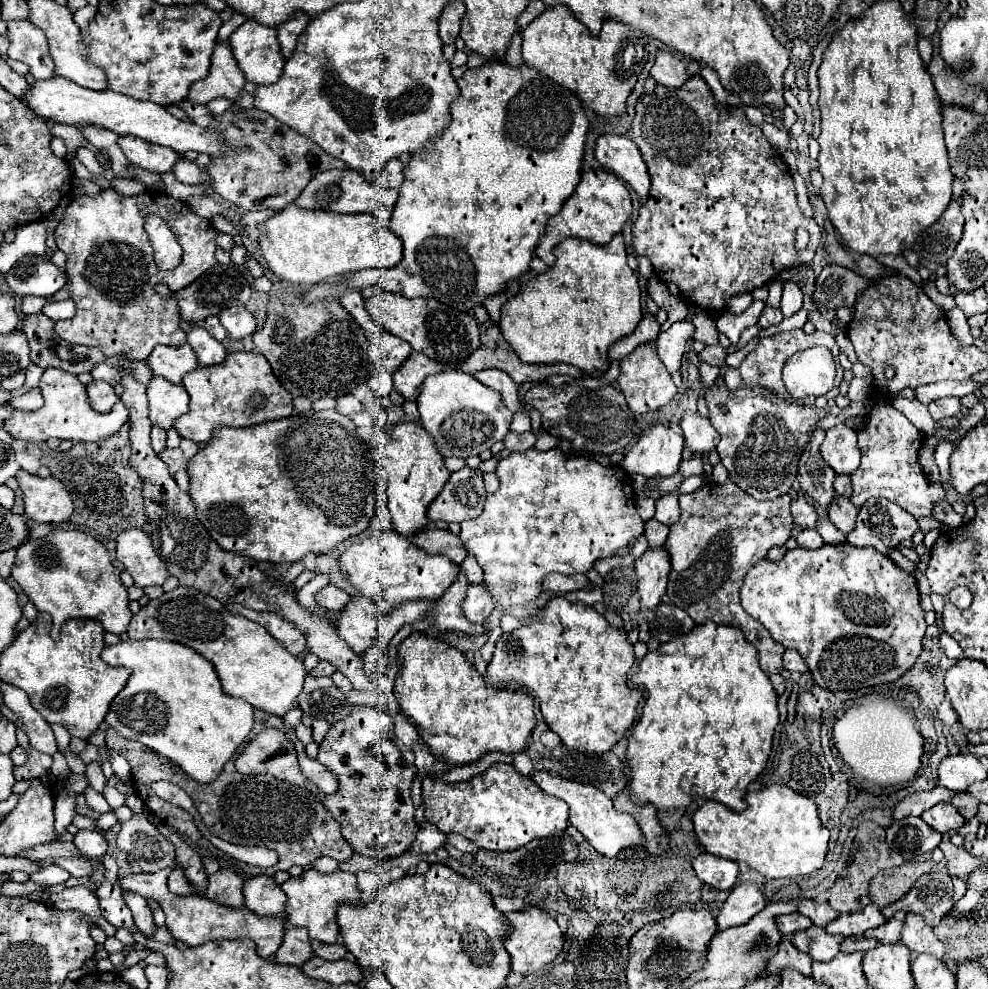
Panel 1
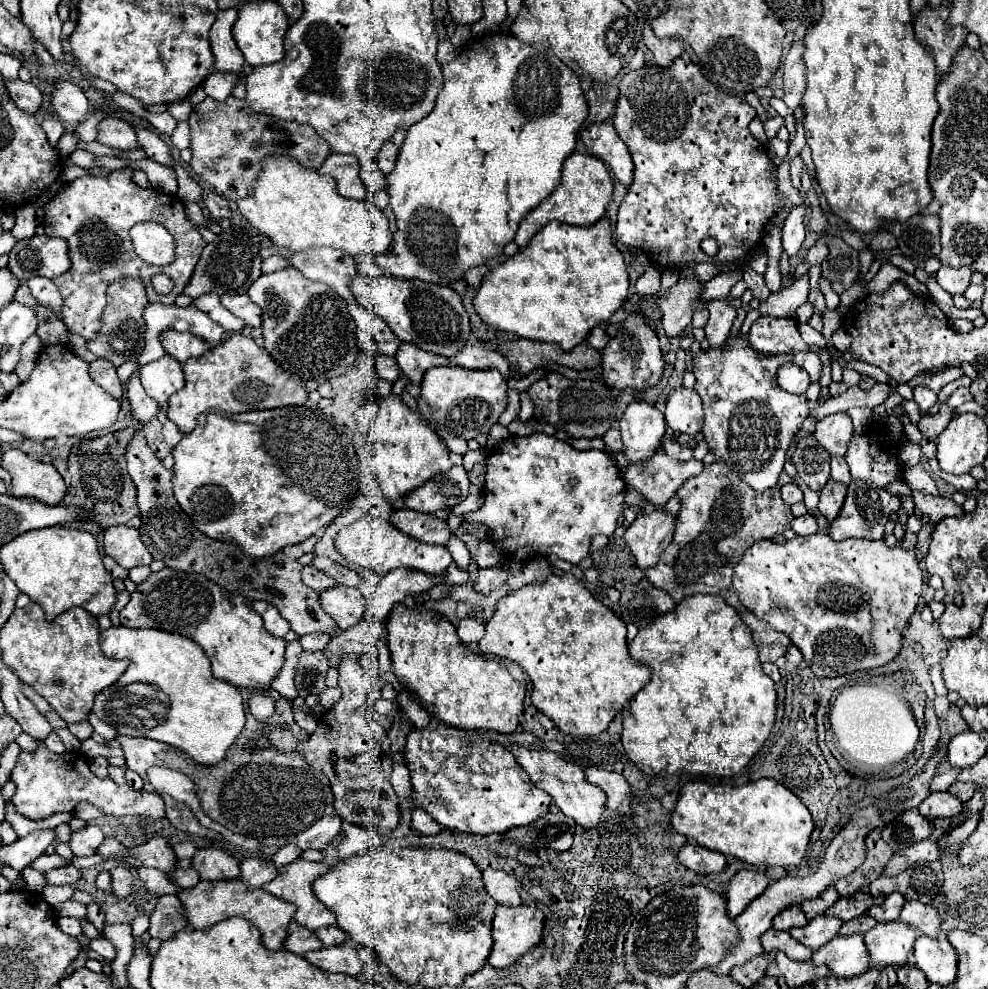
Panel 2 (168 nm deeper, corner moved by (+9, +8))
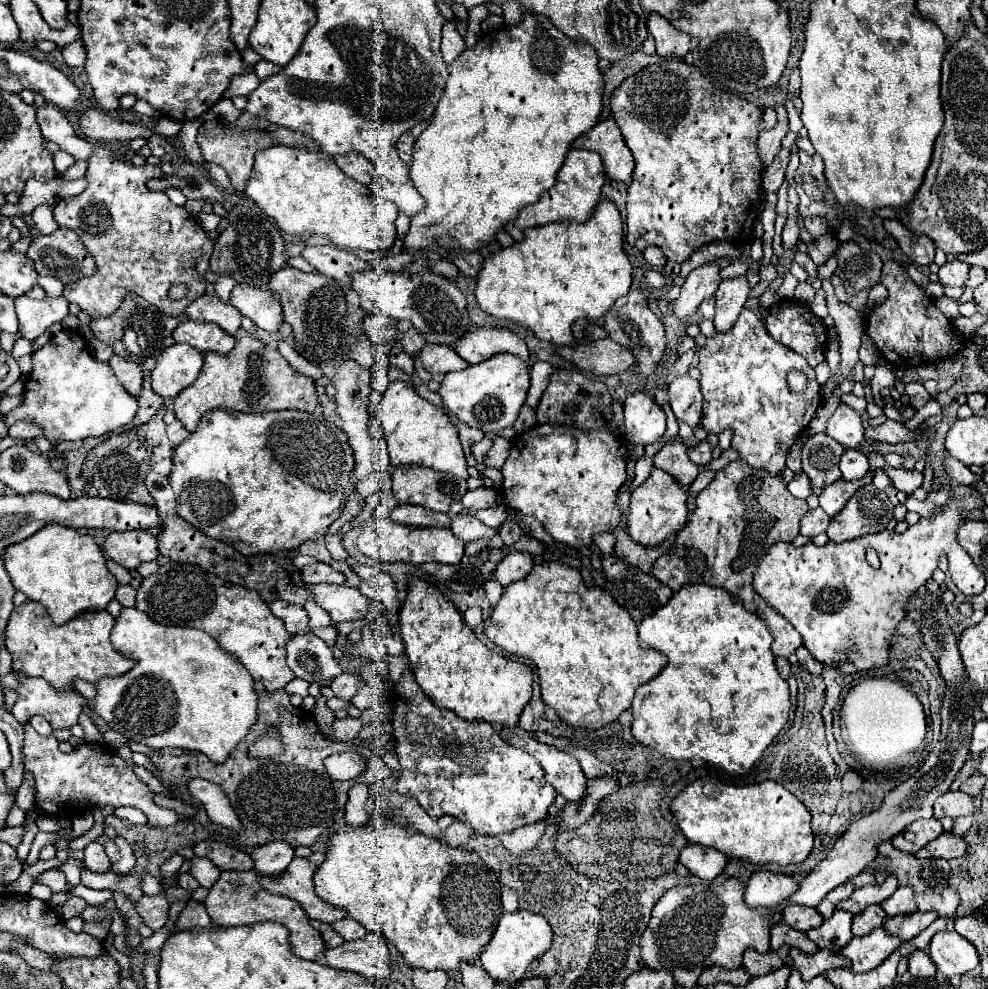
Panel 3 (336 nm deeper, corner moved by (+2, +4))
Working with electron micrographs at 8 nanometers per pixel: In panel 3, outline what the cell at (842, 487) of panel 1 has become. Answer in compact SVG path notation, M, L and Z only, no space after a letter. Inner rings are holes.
M845 451L841 455L841 461L839 461L839 469L843 473L843 479L847 481L857 481L861 477L867 475L869 471L869 461L867 457L861 453L861 451Z

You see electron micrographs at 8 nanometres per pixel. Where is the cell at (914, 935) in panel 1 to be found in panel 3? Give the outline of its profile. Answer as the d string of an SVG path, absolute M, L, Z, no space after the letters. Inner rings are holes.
M947 887L941 893L923 893L915 897L917 897L917 907L921 913L935 911L939 917L955 919L955 911L959 907L959 895L953 889Z

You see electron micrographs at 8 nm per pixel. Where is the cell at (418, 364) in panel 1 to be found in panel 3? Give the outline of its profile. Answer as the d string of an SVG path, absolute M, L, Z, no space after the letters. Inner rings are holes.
M425 345L419 353L423 367L429 373L449 373L449 371L463 371L469 365L451 349L451 347L435 347Z

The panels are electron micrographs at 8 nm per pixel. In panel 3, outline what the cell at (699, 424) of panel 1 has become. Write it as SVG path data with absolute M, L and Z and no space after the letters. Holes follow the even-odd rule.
M689 375L677 377L669 385L669 401L677 421L683 421L693 429L699 427L703 413L703 395L697 379L691 379Z

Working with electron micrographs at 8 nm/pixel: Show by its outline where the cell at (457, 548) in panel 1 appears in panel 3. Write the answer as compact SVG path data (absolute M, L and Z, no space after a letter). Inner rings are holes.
M397 505L391 511L391 519L407 527L447 527L447 529L451 527L451 519L447 513L439 515L435 511L427 511L425 507Z

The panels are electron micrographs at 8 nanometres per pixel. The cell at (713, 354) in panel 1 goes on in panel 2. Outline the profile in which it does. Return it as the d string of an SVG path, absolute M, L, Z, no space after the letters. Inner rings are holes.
M712 299L706 305L710 311L710 319L704 331L706 331L706 339L710 341L710 345L716 347L716 345L726 343L730 329L732 329L732 321L736 317L736 309L732 307L728 299Z

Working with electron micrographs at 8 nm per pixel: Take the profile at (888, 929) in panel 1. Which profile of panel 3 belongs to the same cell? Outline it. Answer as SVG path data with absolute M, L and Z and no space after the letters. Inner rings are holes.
M899 887L887 901L881 903L881 907L883 907L883 911L889 917L895 917L895 915L911 915L911 913L917 911L915 897L913 897L911 887Z

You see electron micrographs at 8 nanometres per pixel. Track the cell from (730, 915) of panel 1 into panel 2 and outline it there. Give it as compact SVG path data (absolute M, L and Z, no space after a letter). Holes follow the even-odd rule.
M738 871L728 883L728 915L738 917L758 895L764 893L770 879L758 871Z

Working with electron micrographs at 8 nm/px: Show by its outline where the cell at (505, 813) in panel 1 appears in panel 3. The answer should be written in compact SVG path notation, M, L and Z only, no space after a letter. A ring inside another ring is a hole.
M413 673L401 675L401 681L395 685L391 693L391 701L395 703L393 709L395 753L401 763L397 793L403 797L409 795L417 799L431 819L451 815L457 821L467 823L475 831L475 835L501 835L523 825L533 825L547 817L549 807L555 801L557 793L543 779L543 769L523 749L515 749L507 745L489 723L465 721L459 719L453 711L439 709L415 683ZM401 719L407 719L405 725L407 733L403 737L401 737Z

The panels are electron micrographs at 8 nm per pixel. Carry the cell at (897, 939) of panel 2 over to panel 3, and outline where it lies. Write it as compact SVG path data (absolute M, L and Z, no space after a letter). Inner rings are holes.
M911 913L911 915L899 915L899 917L889 917L883 923L883 929L893 935L899 937L901 941L911 941L913 937L917 937L921 931L925 931L933 921L935 921L935 913Z

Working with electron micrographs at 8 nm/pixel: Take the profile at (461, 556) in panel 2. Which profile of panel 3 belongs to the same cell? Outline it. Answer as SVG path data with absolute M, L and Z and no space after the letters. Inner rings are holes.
M457 515L451 521L451 529L453 535L459 537L463 543L471 543L475 539L491 539L493 535L497 535L497 529L483 525L473 515Z

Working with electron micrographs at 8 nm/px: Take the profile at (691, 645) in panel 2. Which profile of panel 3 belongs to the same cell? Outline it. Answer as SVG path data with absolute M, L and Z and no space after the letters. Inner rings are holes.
M683 585L667 605L639 625L639 643L667 655L669 663L635 693L631 705L633 737L641 745L675 761L703 759L725 769L729 775L745 775L785 727L791 709L789 685L775 669L771 633L765 623L747 613L739 599L733 599L733 595L727 595L719 587Z

